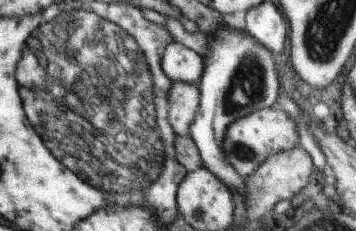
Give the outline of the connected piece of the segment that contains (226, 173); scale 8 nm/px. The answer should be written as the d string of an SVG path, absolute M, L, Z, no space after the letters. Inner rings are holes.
M225 25L218 33L208 37L208 55L206 55L205 69L198 84L200 99L197 117L190 125L189 137L195 142L200 153L201 162L205 169L210 169L220 181L233 192L246 193L246 178L240 177L236 169L226 161L226 153L222 149L224 137L228 127L239 118L245 117L260 109L273 108L277 104L279 84L279 71L276 69L274 56L264 45L260 45L256 39L252 39L244 30L235 30Z

